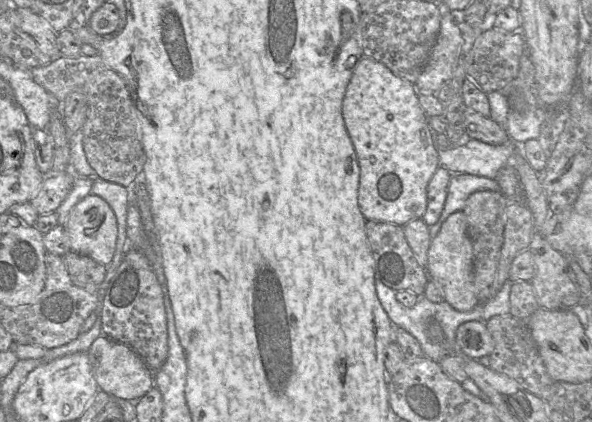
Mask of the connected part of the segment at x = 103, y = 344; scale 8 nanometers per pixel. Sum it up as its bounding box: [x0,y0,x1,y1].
[88,334,154,404]

